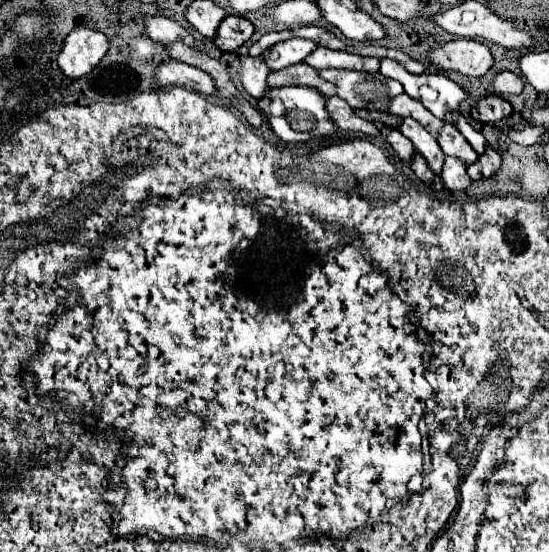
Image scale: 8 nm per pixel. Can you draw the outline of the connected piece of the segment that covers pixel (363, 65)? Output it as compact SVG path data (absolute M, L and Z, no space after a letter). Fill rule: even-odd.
M315 48L305 62L315 68L345 68L345 70L363 70L363 72L377 72L379 70L379 58L355 56L339 50L329 50L329 48Z

